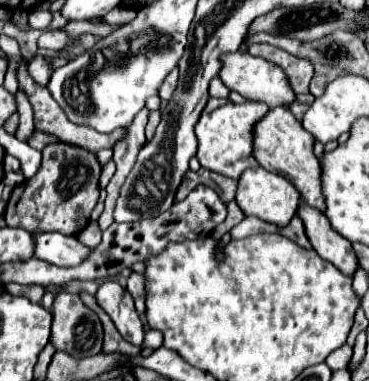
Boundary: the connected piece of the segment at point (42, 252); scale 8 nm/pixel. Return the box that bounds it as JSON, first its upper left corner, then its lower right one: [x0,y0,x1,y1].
[32,232,90,266]

